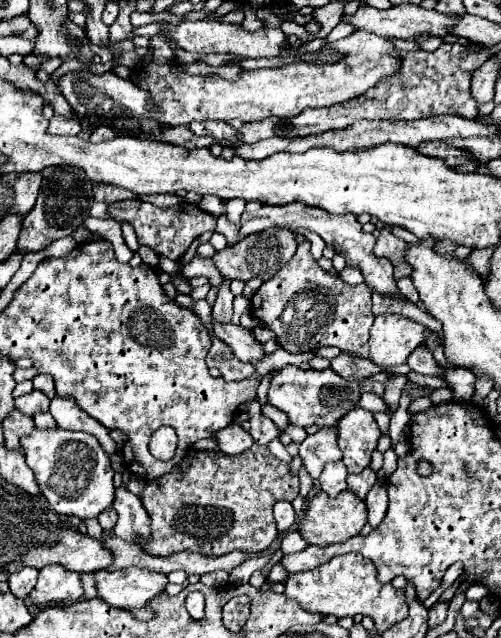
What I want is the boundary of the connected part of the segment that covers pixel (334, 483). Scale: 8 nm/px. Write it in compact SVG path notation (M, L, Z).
M328 462L324 466L324 472L320 474L318 482L320 482L320 488L330 496L334 498L336 494L340 494L342 490L346 490L346 468L342 462Z

